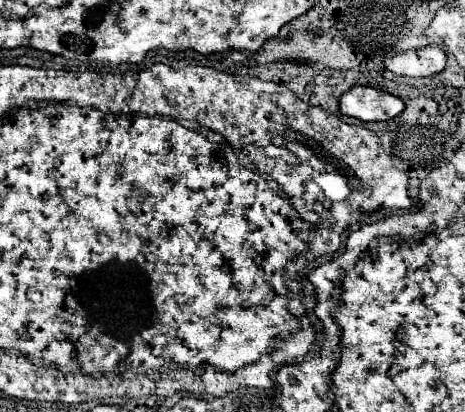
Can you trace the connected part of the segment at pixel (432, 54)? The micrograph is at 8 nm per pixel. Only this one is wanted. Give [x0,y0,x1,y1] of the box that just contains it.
[385,47,447,77]

